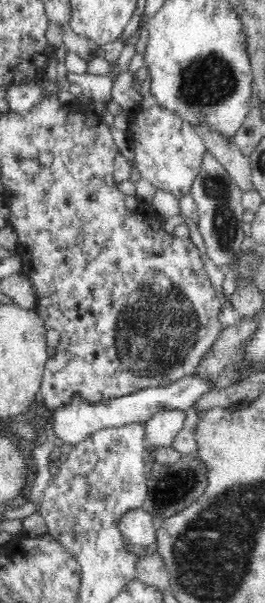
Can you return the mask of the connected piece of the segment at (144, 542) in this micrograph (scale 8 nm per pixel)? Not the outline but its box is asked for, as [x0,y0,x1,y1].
[120,508,157,549]

